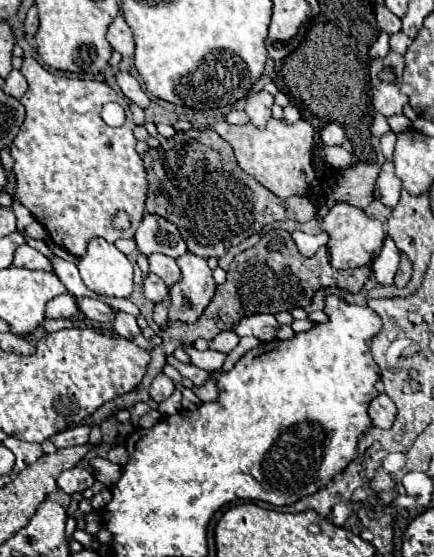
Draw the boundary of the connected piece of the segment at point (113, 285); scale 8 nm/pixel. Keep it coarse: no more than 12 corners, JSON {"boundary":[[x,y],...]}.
{"boundary":[[93,239],[77,265],[97,295],[129,297],[131,261]]}

